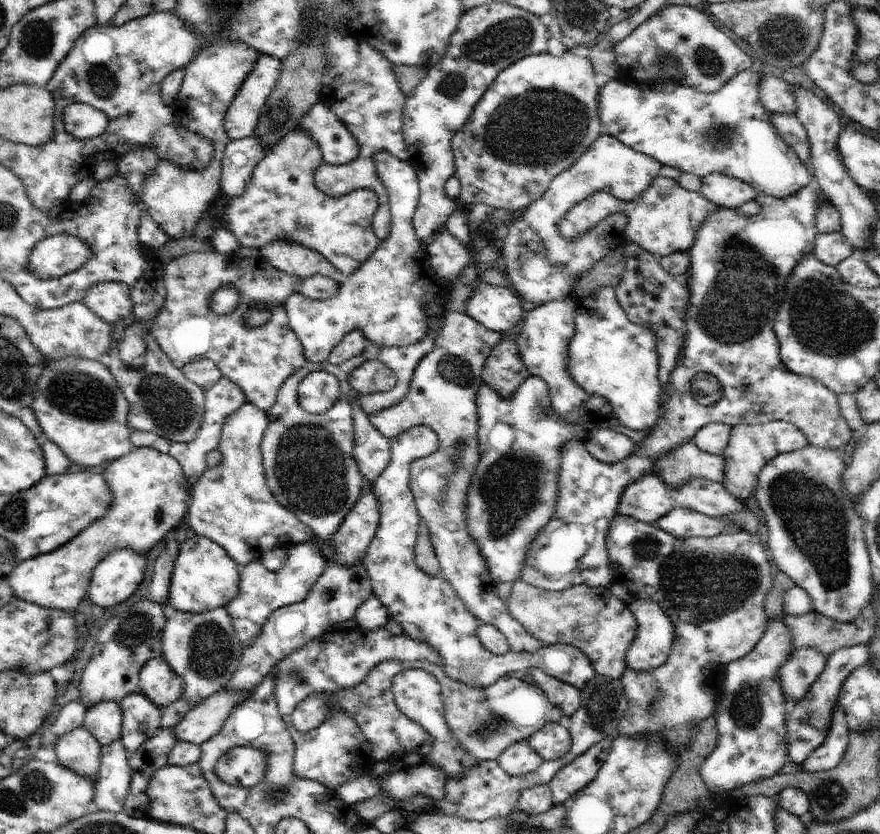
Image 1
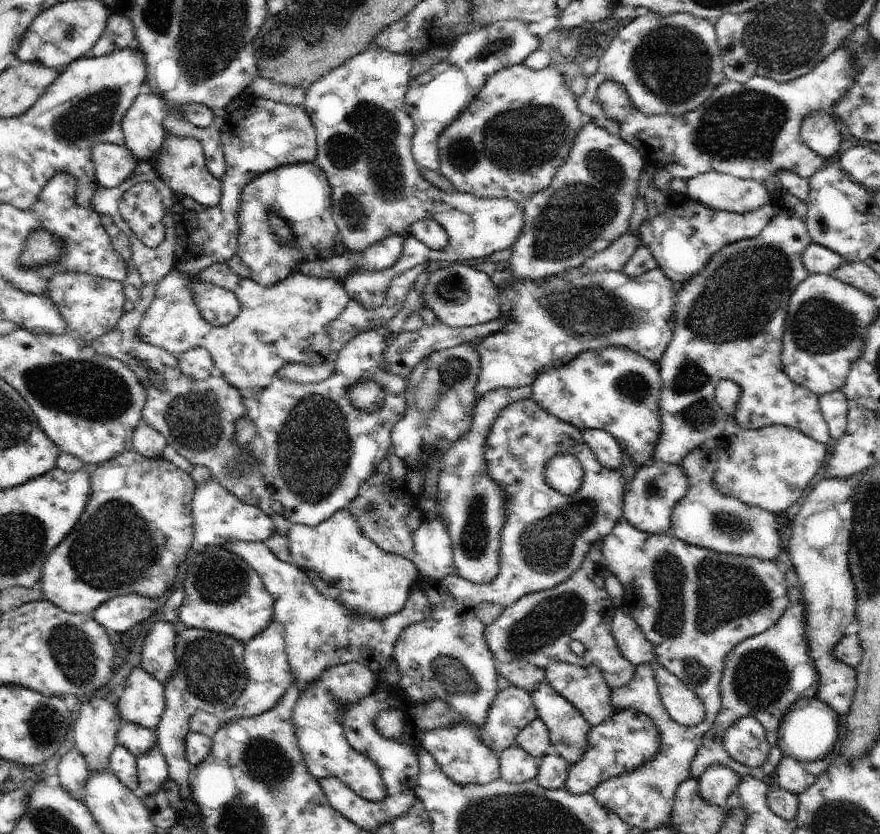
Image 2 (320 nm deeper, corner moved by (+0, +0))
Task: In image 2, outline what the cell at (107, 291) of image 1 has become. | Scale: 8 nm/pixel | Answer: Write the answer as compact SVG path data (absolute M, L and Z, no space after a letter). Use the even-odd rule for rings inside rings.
M58 271L47 282L44 296L52 299L59 308L59 313L66 321L66 333L76 334L87 343L114 330L125 310L125 288L120 281L115 281L88 273Z

